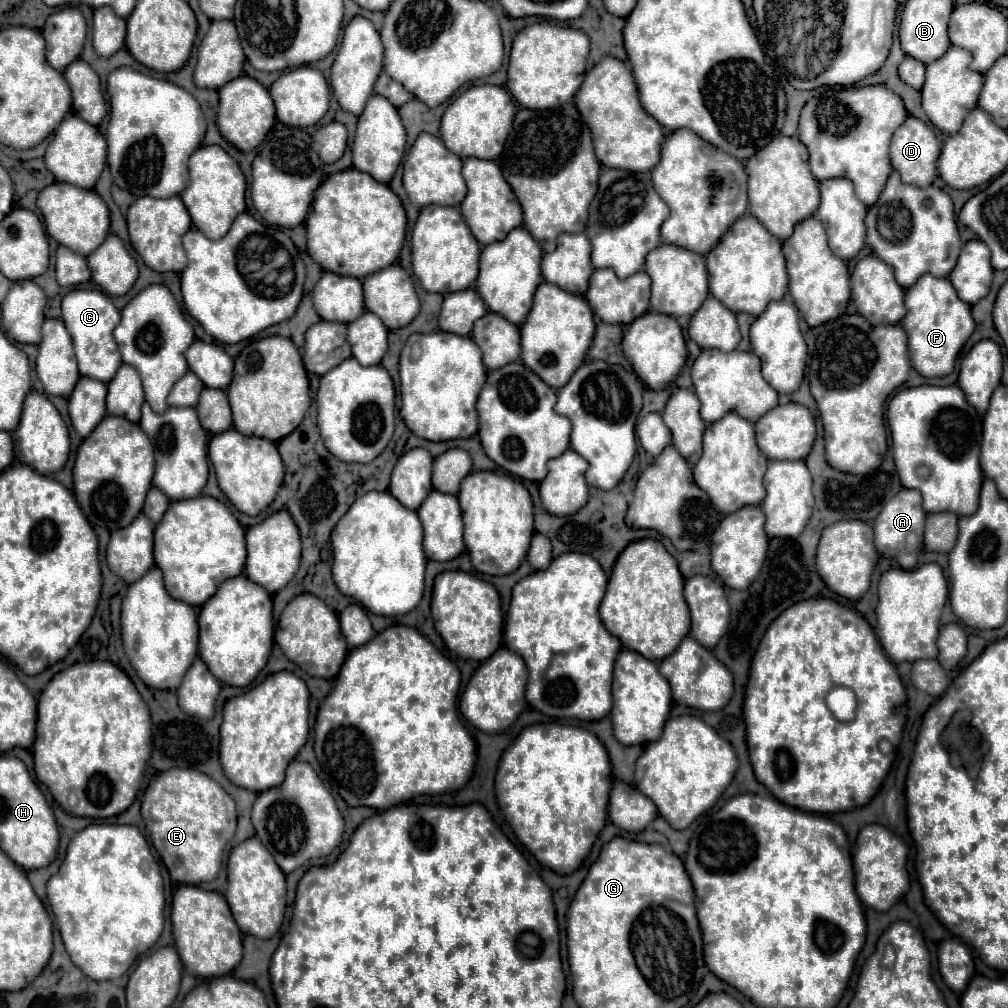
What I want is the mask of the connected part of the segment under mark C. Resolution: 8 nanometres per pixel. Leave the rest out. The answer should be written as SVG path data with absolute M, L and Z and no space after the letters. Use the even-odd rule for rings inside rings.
M71 290L61 302L61 310L61 318L67 324L67 332L71 332L71 338L75 340L75 356L79 360L80 375L107 384L121 366L121 354L113 338L113 330L121 320L119 310L113 306L109 296L99 290Z

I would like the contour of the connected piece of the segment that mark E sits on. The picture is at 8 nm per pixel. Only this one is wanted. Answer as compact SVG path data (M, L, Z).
M191 768L159 772L143 794L141 816L173 882L201 884L217 878L223 848L235 836L237 812L233 798L215 780Z

